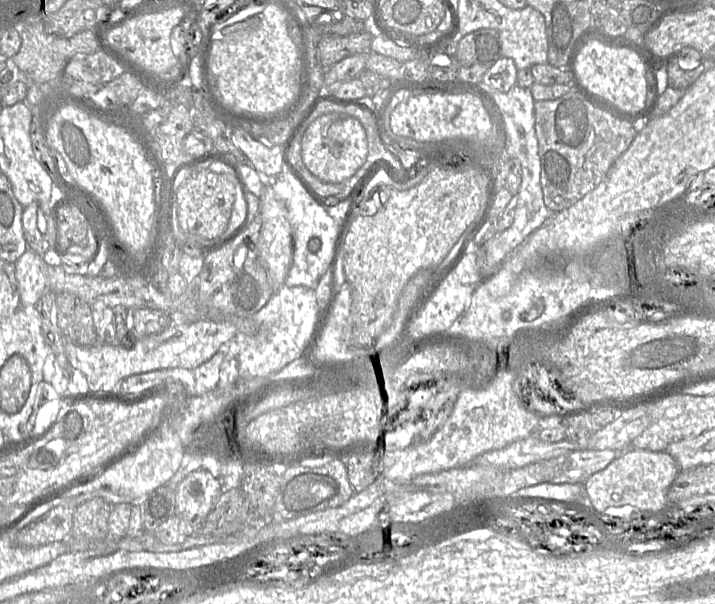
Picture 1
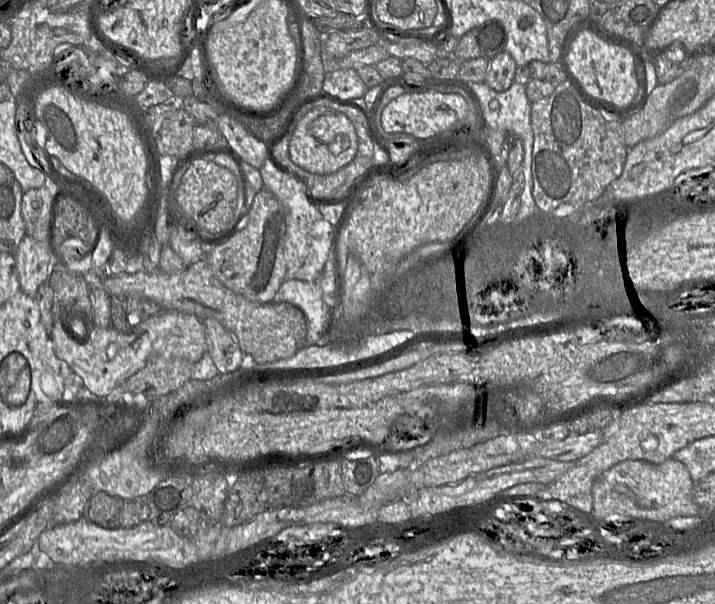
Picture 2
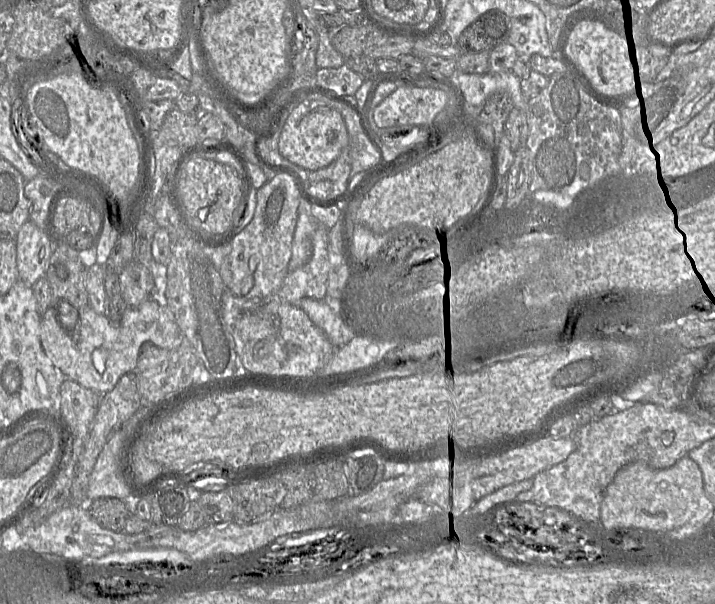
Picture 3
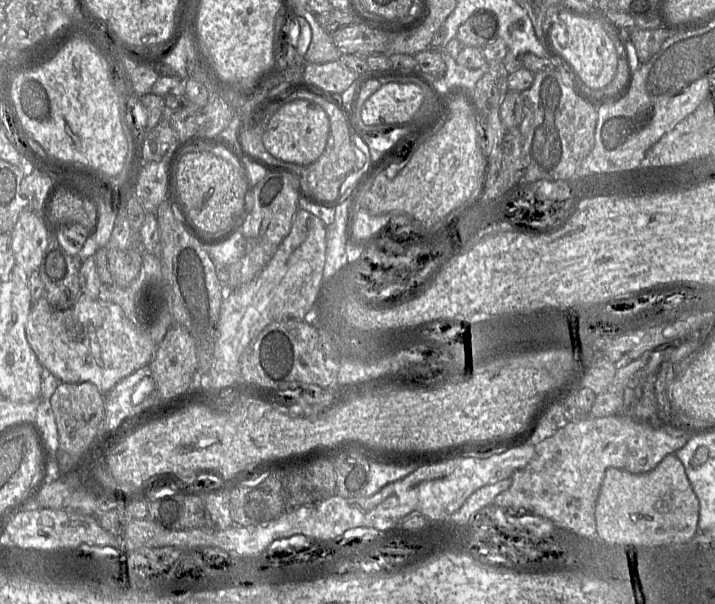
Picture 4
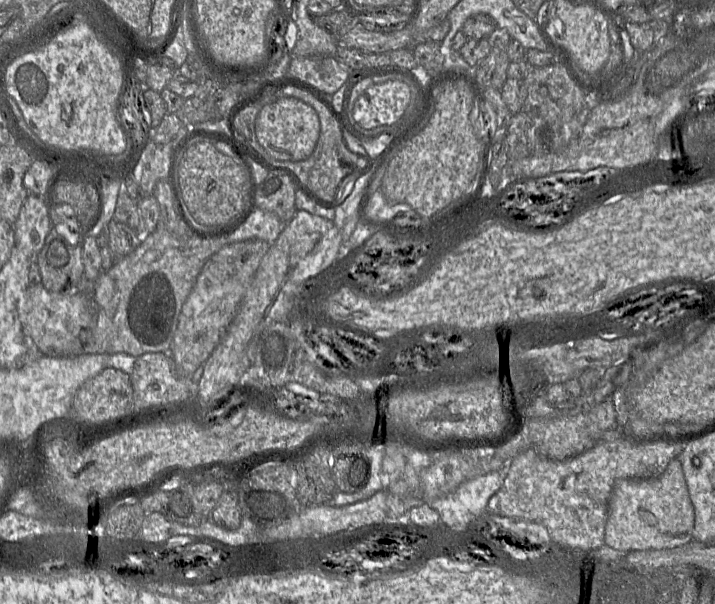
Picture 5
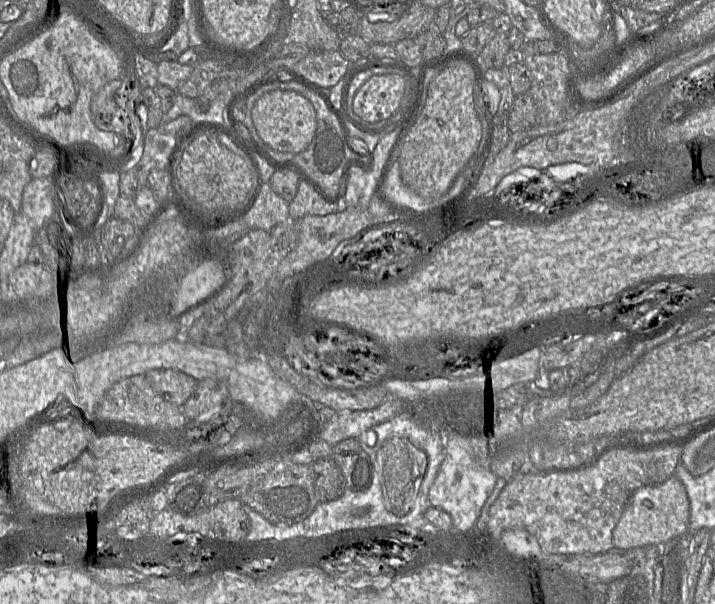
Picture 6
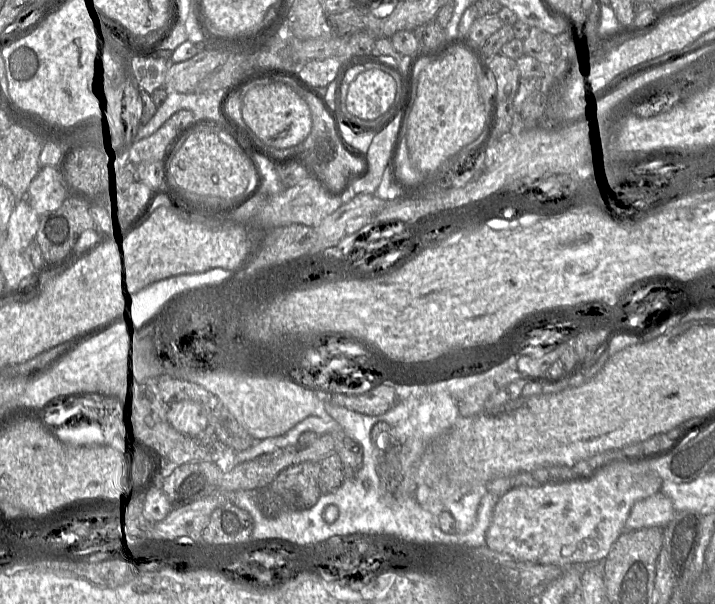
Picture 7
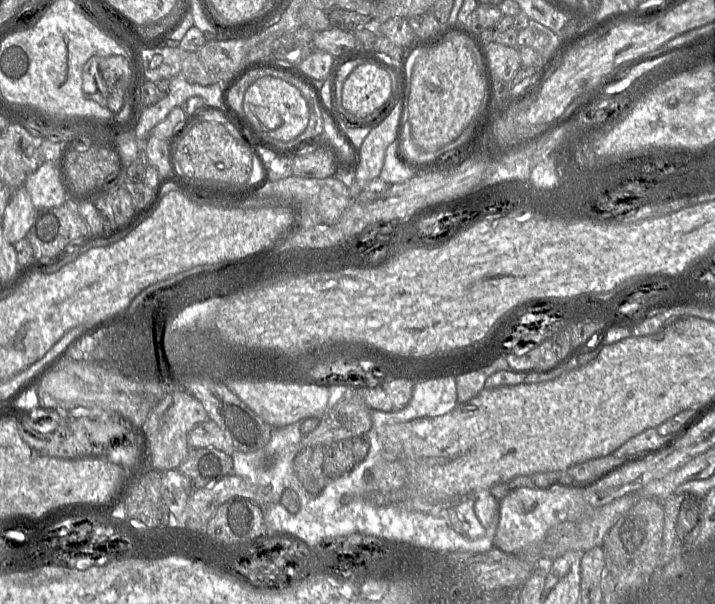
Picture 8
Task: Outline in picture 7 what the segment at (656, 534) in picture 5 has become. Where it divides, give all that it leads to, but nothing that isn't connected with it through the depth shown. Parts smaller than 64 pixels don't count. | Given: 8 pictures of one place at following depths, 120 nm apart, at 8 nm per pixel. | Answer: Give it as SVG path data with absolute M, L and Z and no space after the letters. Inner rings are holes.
M658 492L646 499L637 501L626 520L624 531L641 528L665 527L674 517L672 501Z

